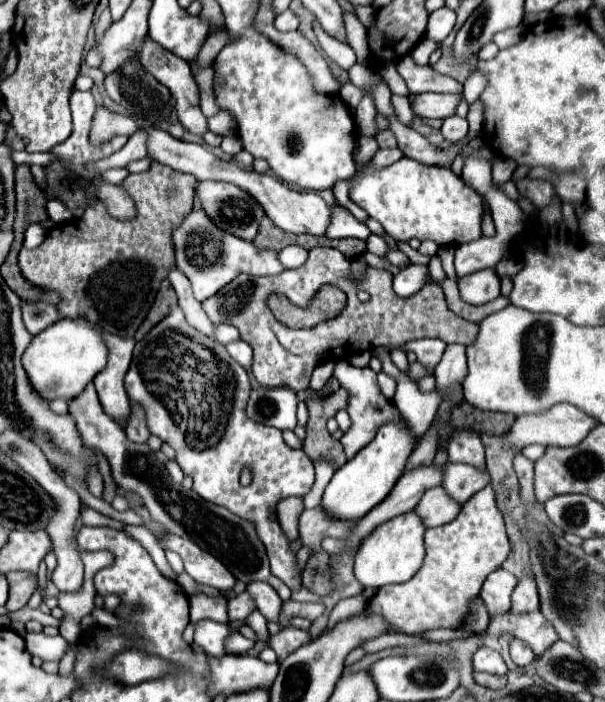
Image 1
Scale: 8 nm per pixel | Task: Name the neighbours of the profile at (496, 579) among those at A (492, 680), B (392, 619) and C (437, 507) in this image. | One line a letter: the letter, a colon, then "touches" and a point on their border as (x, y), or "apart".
A: apart
B: touches (486, 577)
C: apart

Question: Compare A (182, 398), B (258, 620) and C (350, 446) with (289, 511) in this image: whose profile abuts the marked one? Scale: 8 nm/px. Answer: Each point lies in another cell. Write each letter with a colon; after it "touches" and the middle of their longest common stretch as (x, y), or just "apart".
A: touches (281, 528)
B: apart
C: apart

